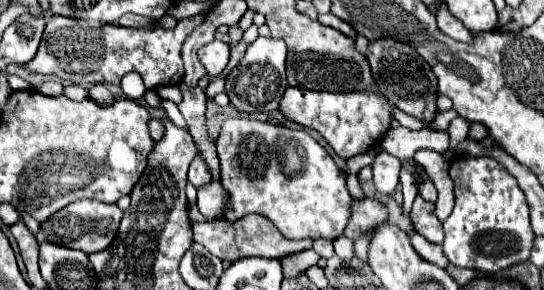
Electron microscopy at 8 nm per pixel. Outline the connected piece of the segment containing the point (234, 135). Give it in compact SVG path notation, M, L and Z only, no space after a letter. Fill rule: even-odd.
M227 119L223 123L217 155L221 161L221 185L227 193L225 219L237 221L249 213L259 213L275 223L287 239L337 239L343 235L351 219L351 195L345 185L345 173L335 165L333 157L307 133L293 131L283 125L271 125L253 119Z

